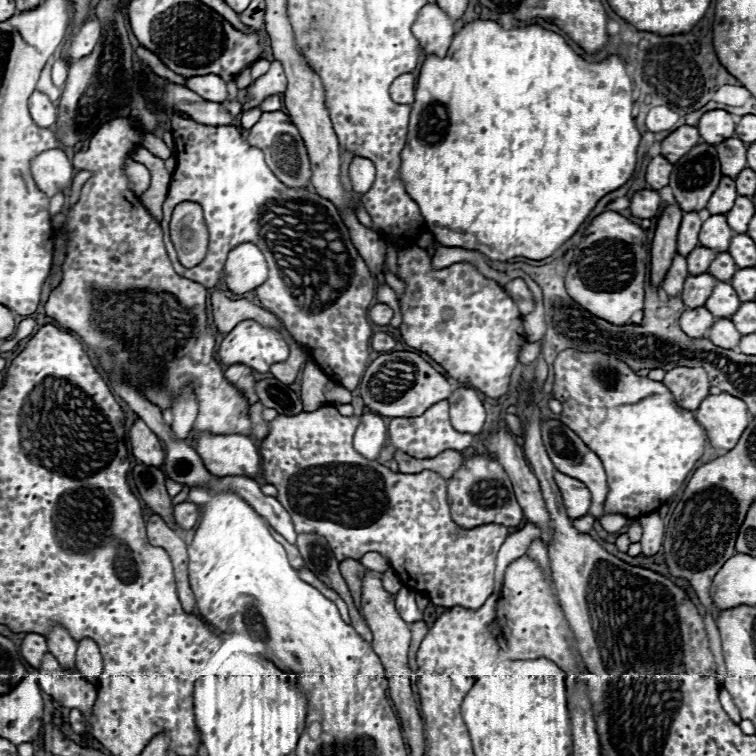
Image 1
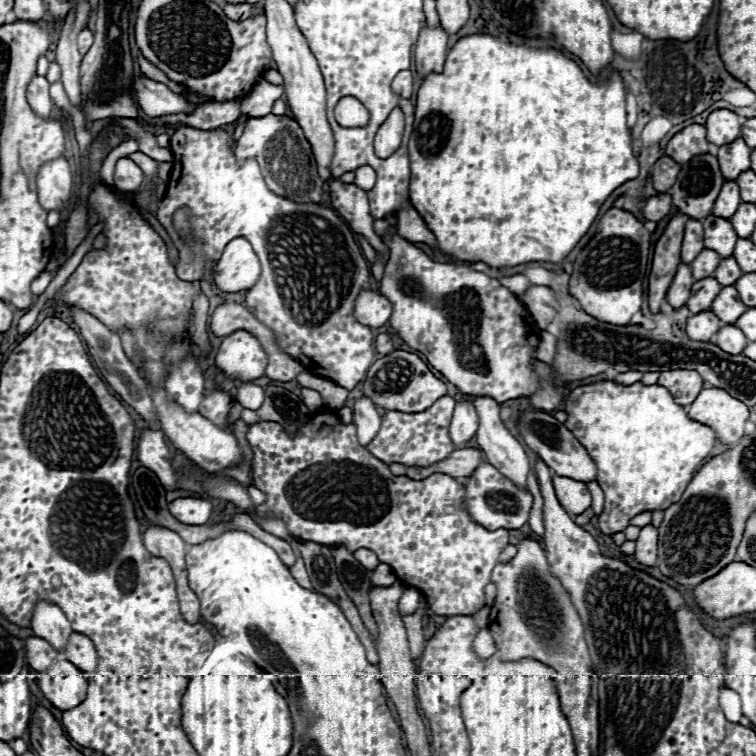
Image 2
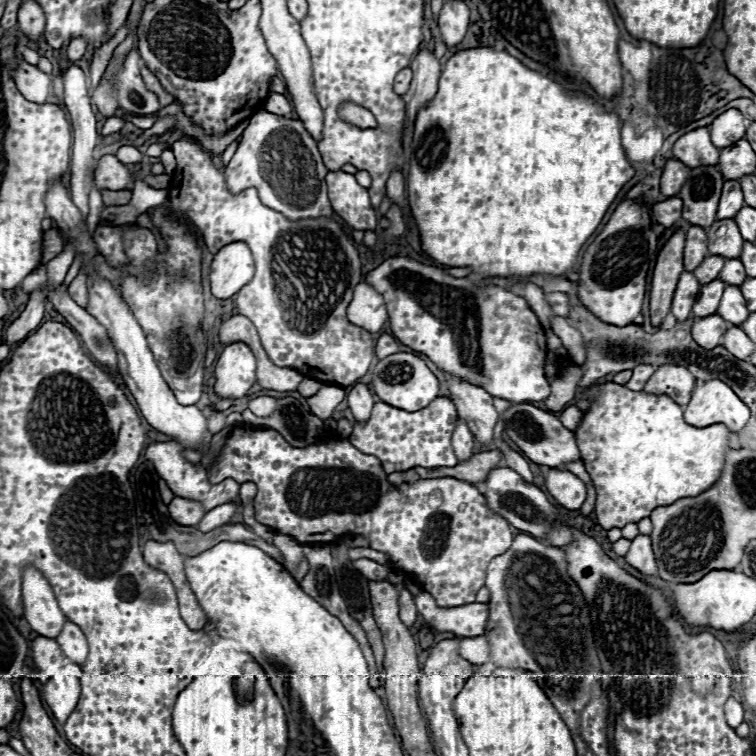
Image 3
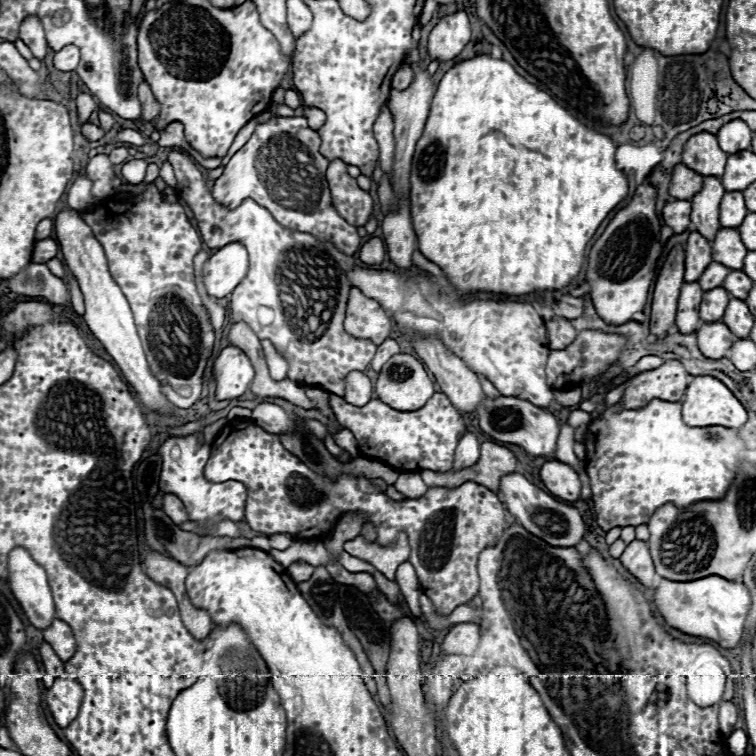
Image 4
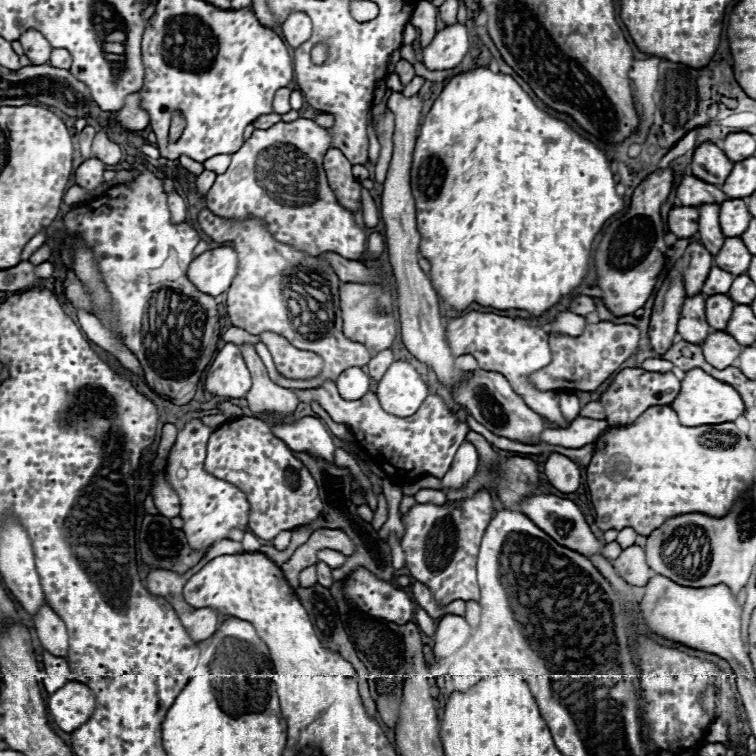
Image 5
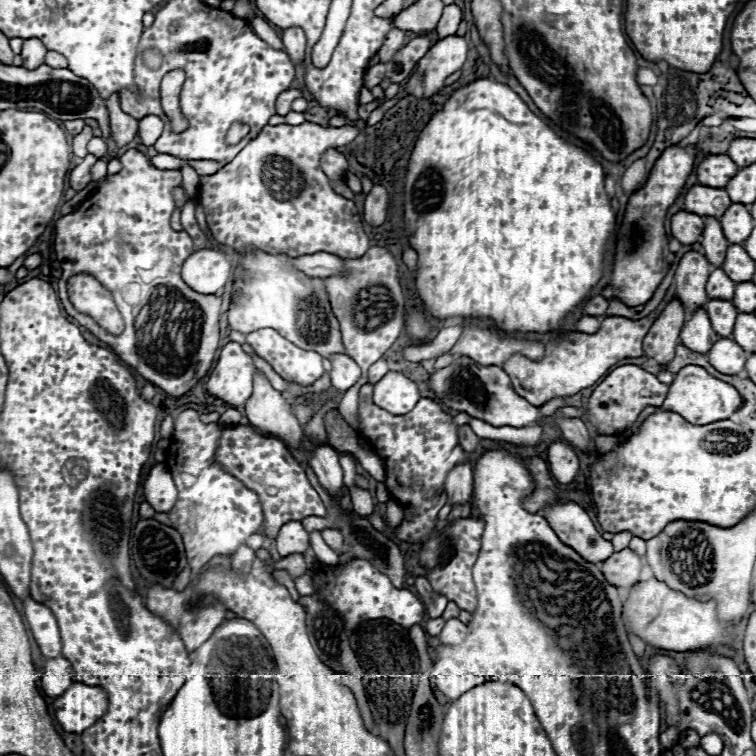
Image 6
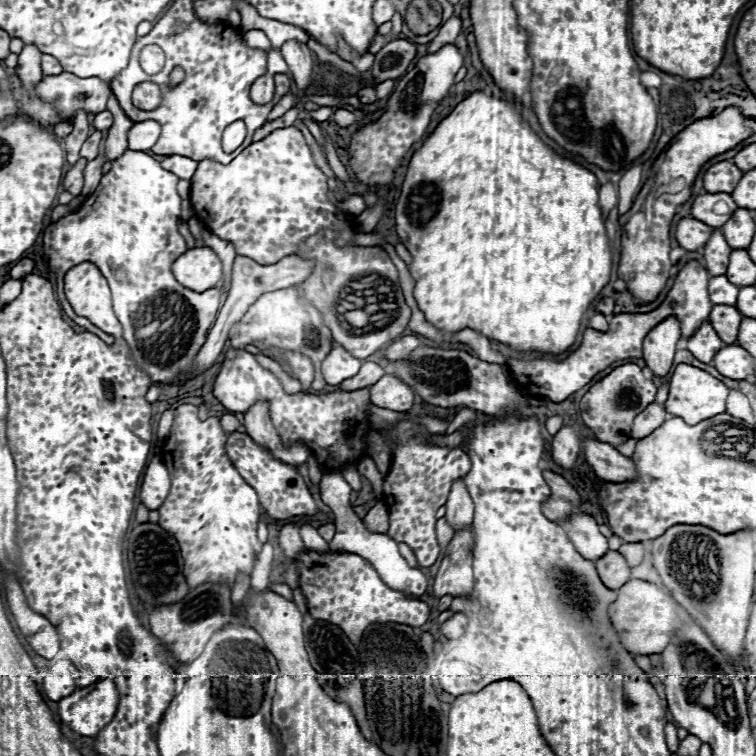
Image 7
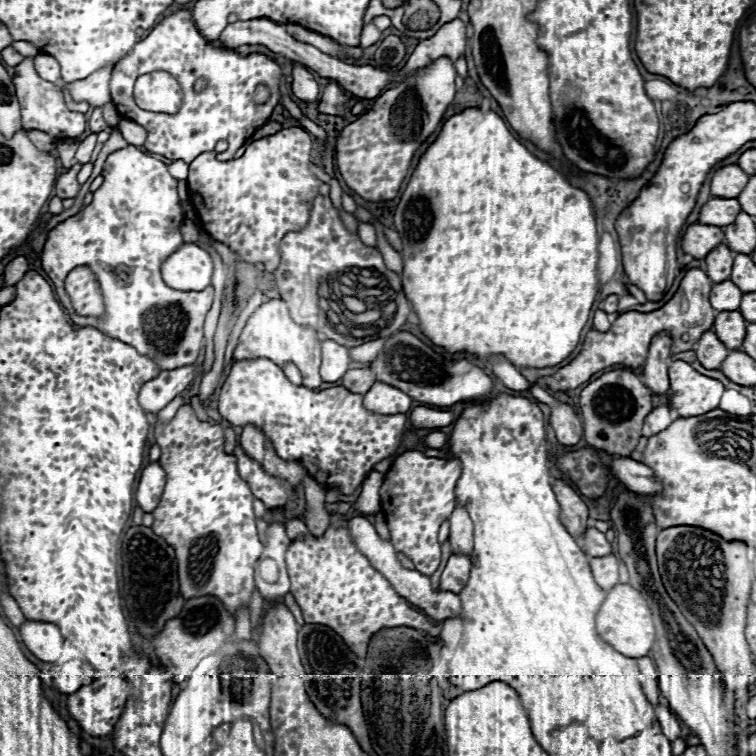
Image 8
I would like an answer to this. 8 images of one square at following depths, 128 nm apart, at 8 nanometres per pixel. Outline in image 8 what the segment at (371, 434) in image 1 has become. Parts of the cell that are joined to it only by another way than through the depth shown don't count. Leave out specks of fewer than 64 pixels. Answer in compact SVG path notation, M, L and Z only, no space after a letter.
M332 340L322 342L322 366L320 374L324 382L338 382L350 370L352 358L346 346L340 346Z

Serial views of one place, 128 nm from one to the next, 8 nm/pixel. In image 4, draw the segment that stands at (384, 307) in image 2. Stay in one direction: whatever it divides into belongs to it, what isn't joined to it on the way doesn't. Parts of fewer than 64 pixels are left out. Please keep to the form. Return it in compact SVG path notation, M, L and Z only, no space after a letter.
M352 288L344 328L352 336L370 338L374 344L382 344L390 336L392 322L374 298L368 298L358 288Z

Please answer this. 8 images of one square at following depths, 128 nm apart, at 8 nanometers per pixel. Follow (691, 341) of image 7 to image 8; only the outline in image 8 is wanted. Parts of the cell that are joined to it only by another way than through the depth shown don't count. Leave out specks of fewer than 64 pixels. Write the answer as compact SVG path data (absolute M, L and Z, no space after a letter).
M708 330L708 332L704 332L704 336L700 336L700 340L698 340L698 344L696 344L696 356L698 356L698 360L702 362L702 366L704 368L720 368L720 364L722 364L722 360L728 356L728 348L718 340L718 336L712 332L712 330Z

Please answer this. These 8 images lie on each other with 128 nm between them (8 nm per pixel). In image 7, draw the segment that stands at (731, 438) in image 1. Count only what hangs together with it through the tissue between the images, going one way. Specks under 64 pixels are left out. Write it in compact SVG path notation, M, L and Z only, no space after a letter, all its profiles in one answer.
M678 364L674 376L670 378L670 394L666 400L666 412L672 416L684 418L688 424L698 424L712 416L726 412L726 398L730 388L726 388L718 378L710 376L708 372L692 366L692 364Z

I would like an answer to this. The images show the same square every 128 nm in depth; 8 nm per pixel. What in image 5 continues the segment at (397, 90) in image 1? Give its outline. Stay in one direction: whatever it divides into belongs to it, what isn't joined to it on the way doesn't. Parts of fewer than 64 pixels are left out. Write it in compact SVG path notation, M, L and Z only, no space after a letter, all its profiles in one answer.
M400 60L400 62L396 62L396 68L394 68L394 72L400 76L400 82L406 86L416 74L414 74L414 66L410 64L410 62L406 62L406 60Z

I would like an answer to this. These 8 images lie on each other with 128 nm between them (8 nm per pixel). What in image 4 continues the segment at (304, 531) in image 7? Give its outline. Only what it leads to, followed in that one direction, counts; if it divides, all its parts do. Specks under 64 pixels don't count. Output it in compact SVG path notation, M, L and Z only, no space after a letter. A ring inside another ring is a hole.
M296 541L290 546L290 548L280 551L271 549L268 552L278 564L282 564L284 568L288 568L292 562L297 560L304 560L312 566L318 566L318 564L326 564L330 560L326 548L322 542L303 542ZM342 552L340 556L338 556L338 562L348 570L348 572L368 572L368 574L372 574L372 572L376 572L374 570L374 566L372 564L368 564L366 560L360 560L360 558L354 558L354 556L350 556L350 554L346 554L346 552Z

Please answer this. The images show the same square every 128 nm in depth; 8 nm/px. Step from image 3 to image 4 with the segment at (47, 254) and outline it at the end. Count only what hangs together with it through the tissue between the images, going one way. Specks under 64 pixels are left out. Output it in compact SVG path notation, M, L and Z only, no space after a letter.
M44 238L44 240L38 240L36 246L34 246L34 254L32 254L32 262L38 262L38 264L46 264L48 260L52 260L58 252L58 244L52 240L52 238Z

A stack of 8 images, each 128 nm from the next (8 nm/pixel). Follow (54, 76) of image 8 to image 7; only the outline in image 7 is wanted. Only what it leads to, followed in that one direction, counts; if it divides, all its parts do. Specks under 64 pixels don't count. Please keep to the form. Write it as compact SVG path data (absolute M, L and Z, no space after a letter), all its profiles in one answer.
M44 54L44 56L42 56L42 72L44 72L44 74L60 74L60 72L62 72L60 62L58 62L54 56Z

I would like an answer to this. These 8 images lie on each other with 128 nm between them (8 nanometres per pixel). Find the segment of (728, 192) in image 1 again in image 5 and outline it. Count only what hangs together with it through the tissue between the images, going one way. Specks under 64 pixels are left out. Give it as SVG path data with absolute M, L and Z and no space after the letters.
M724 200L720 204L720 226L724 236L742 236L752 220L748 206L744 200Z

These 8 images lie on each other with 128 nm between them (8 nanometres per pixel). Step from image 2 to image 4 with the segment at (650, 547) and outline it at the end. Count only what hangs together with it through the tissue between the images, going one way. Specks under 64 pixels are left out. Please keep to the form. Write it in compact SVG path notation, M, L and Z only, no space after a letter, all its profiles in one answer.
M634 540L626 546L624 554L620 556L620 562L624 568L630 570L632 576L636 576L644 586L652 586L654 582L654 564L648 552L648 544L642 540Z

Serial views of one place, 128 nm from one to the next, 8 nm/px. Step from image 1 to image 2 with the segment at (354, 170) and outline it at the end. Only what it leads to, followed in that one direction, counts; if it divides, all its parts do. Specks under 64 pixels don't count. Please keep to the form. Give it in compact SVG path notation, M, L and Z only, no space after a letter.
M360 166L356 170L356 180L354 184L362 190L372 190L376 184L376 172L372 170L372 166Z

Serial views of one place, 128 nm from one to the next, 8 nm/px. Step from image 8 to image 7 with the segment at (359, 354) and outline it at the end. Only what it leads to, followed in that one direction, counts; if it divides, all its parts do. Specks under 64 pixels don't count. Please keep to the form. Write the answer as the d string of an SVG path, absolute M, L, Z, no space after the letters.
M414 336L398 338L398 340L394 340L394 342L386 348L386 358L388 358L388 360L402 360L404 356L410 356L418 346L420 346L420 342L418 342L418 338L414 338Z

